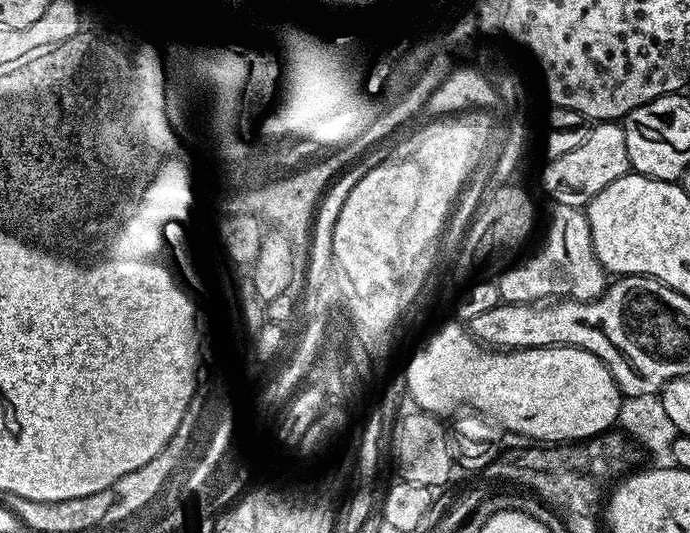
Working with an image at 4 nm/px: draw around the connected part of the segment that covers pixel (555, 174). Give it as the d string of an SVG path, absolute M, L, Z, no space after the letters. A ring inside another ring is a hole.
M620 126L605 128L608 129L601 134L600 141L598 136L590 150L583 154L573 154L567 158L552 158L547 161L549 164L544 168L544 188L553 196L551 199L555 203L574 206L581 210L587 209L586 206L591 200L599 201L609 189L619 185L629 175L634 164L629 137L624 137Z

